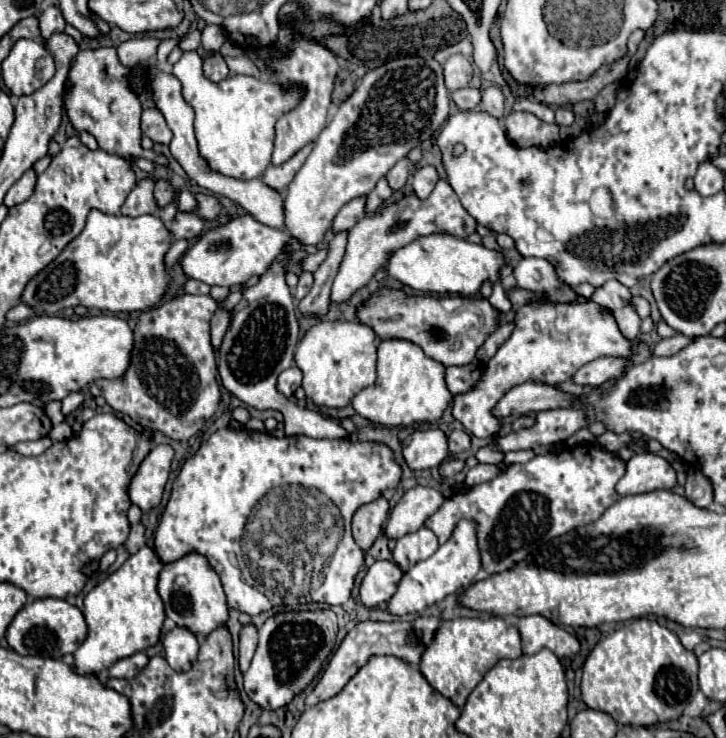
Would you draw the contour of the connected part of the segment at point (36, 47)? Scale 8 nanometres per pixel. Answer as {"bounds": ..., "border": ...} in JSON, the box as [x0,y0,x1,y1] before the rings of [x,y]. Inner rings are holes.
{"bounds":[2,39,56,95],"border":[[[18,39],[2,63],[2,77],[12,95],[32,95],[56,73],[54,57],[34,39]]]}

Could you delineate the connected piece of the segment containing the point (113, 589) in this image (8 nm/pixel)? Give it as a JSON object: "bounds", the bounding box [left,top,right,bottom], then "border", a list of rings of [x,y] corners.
{"bounds":[74,547,164,675],"border":[[[142,547],[126,563],[100,581],[84,597],[84,617],[88,635],[74,651],[74,671],[80,675],[100,675],[122,657],[130,657],[158,643],[164,623],[164,605],[156,591],[162,561],[152,547]]]}

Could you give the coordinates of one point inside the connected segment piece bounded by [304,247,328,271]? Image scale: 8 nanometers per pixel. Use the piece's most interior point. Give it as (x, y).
(312, 261)

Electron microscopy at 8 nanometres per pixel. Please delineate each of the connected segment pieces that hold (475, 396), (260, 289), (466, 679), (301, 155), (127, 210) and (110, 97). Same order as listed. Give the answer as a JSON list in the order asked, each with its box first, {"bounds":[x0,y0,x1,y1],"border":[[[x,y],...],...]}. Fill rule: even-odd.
[{"bounds":[452,297,652,439],"border":[[[540,297],[530,299],[516,309],[514,331],[486,363],[484,375],[476,383],[476,389],[454,395],[452,417],[460,421],[470,435],[490,439],[500,431],[502,423],[500,417],[492,417],[492,405],[496,405],[508,389],[526,381],[560,385],[570,379],[578,367],[598,357],[628,357],[632,365],[638,365],[652,357],[652,351],[640,339],[626,339],[610,311],[592,299],[574,305],[552,305]]]},{"bounds":[218,251,348,439],"border":[[[282,251],[274,263],[260,275],[258,285],[244,291],[242,301],[232,311],[232,321],[228,333],[218,351],[218,373],[222,377],[222,385],[236,395],[246,405],[266,411],[278,409],[286,417],[288,435],[308,435],[308,437],[326,437],[326,439],[348,439],[348,431],[334,419],[328,419],[316,411],[306,407],[292,405],[282,393],[276,389],[278,373],[288,369],[294,361],[294,347],[298,343],[298,319],[296,307],[286,285],[286,265],[290,255]]]},{"bounds":[420,617,520,709],"border":[[[460,617],[452,621],[442,621],[434,641],[426,647],[422,655],[420,671],[436,691],[440,691],[458,709],[462,709],[468,695],[482,681],[486,671],[490,671],[500,659],[518,659],[520,655],[520,633],[502,617]]]},{"bounds":[262,143,314,193],"border":[[[312,143],[306,145],[306,147],[302,147],[294,157],[290,157],[288,161],[284,161],[284,165],[270,165],[264,171],[264,175],[262,175],[264,185],[268,185],[270,189],[276,189],[278,193],[284,193],[286,187],[288,187],[288,183],[296,175],[296,171],[304,165],[304,161],[306,161],[308,153],[312,151],[312,147],[314,147]]]},{"bounds":[122,177,160,217],"border":[[[146,177],[142,181],[136,183],[136,187],[130,191],[126,203],[122,205],[122,215],[128,215],[128,217],[138,217],[138,215],[158,215],[160,207],[156,205],[156,199],[154,199],[154,179]]]},{"bounds":[64,47,166,165],"border":[[[102,47],[102,49],[80,49],[74,57],[68,77],[66,77],[66,93],[64,93],[64,107],[66,115],[76,131],[86,131],[96,137],[100,149],[106,153],[114,153],[120,157],[136,155],[146,157],[150,161],[166,165],[166,159],[160,153],[144,151],[140,147],[140,101],[132,89],[128,89],[128,67],[124,67],[118,57],[116,49]]]}]

